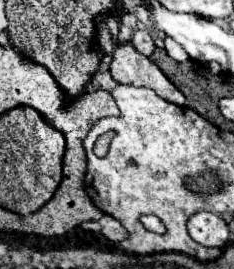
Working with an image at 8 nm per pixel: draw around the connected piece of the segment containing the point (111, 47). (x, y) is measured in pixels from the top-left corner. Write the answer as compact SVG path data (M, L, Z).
M104 19L98 21L96 37L104 55L112 55L110 73L118 83L148 87L156 91L162 99L184 107L184 101L186 101L184 95L180 93L178 87L174 87L174 83L170 83L170 79L158 69L158 65L154 65L148 57L138 53L130 43L124 43L124 45L112 43L112 37L108 33Z

